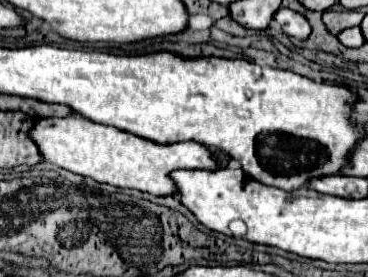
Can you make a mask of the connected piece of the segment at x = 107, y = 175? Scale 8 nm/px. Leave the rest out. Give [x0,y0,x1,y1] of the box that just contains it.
[29,115,217,195]

